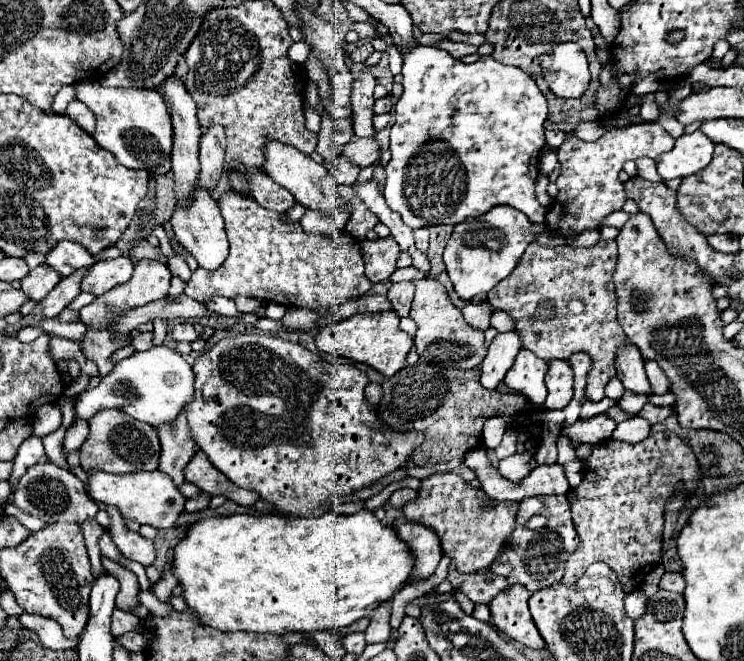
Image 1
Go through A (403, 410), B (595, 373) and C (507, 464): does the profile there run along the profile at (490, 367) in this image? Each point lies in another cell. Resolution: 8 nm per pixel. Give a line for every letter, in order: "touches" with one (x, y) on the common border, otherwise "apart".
A: touches (481, 383)
B: touches (519, 338)
C: apart

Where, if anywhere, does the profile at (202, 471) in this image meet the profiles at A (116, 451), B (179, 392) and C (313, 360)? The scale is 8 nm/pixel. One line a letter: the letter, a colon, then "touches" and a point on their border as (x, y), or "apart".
A: apart
B: apart
C: touches (227, 476)

